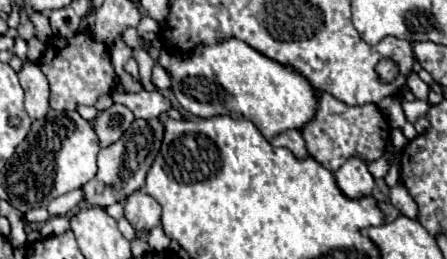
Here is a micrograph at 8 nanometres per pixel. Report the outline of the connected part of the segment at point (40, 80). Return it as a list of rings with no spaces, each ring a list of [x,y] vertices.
[[[24,64],[24,68],[18,74],[20,86],[26,94],[26,112],[32,120],[44,118],[48,114],[48,80],[44,78],[38,64]]]

